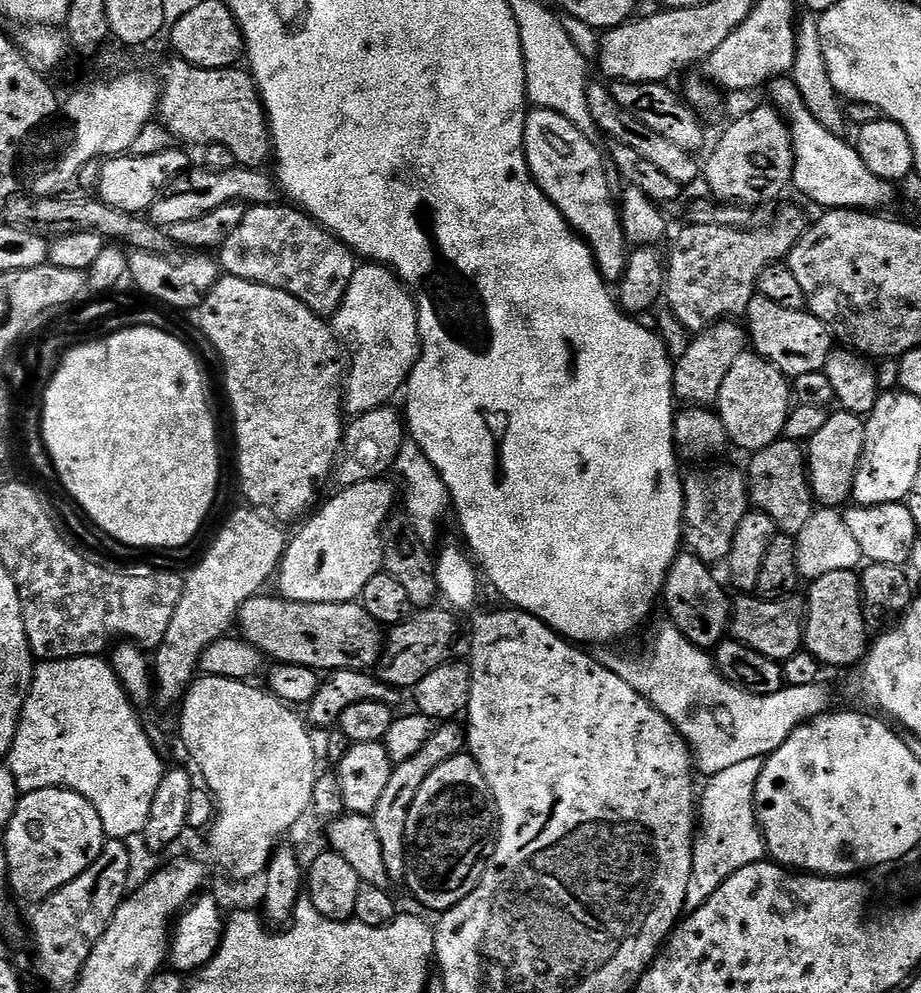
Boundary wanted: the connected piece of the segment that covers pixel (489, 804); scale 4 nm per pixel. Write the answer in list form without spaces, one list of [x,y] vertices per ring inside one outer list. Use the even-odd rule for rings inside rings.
[[[461,754],[442,762],[438,770],[422,782],[414,806],[410,806],[410,818],[406,822],[406,874],[404,880],[420,904],[433,908],[436,914],[443,914],[462,902],[478,886],[478,882],[488,869],[490,858],[496,849],[496,838],[500,813],[496,811],[496,799],[492,797],[492,787],[486,782],[480,764],[470,754]]]

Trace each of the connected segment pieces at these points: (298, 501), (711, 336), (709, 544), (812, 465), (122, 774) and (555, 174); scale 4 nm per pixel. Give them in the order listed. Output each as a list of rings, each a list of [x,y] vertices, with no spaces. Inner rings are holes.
[[[227,274],[221,275],[216,284],[210,290],[210,294],[202,301],[198,309],[200,315],[200,328],[204,331],[204,336],[210,343],[216,347],[216,352],[220,355],[220,360],[224,363],[224,388],[228,391],[228,400],[232,403],[232,416],[236,419],[236,448],[240,451],[240,488],[244,491],[244,496],[249,505],[255,506],[257,509],[263,510],[265,513],[271,514],[277,521],[285,522],[284,520],[296,520],[307,517],[309,513],[317,507],[318,501],[321,499],[320,487],[323,486],[327,480],[333,475],[336,467],[336,457],[340,455],[340,443],[344,441],[344,429],[346,427],[345,421],[340,421],[340,412],[342,413],[342,372],[340,376],[340,356],[342,357],[342,348],[336,339],[335,332],[332,331],[329,321],[323,316],[316,316],[308,307],[302,302],[298,302],[298,298],[294,298],[290,294],[286,294],[277,288],[271,288],[265,284],[255,284],[249,280],[243,280],[237,276],[229,276]]]
[[[735,319],[718,320],[709,324],[702,332],[691,337],[688,349],[675,361],[672,370],[672,387],[677,401],[685,400],[688,406],[715,405],[718,394],[722,390],[722,382],[726,382],[726,374],[742,353],[749,351],[750,337],[743,323]]]
[[[718,466],[700,470],[683,479],[684,485],[684,535],[687,551],[709,566],[727,560],[734,534],[742,518],[750,510],[747,475],[740,469]]]
[[[838,410],[806,444],[808,482],[817,505],[843,509],[852,500],[854,474],[864,449],[864,420],[854,411]]]
[[[79,656],[69,660],[46,660],[35,665],[32,673],[32,685],[28,691],[26,702],[22,706],[22,714],[18,722],[16,737],[12,743],[6,757],[6,763],[14,774],[17,788],[21,794],[42,790],[43,788],[68,788],[72,792],[82,794],[98,810],[98,818],[102,818],[104,834],[108,840],[131,841],[131,836],[139,837],[144,828],[148,825],[148,815],[150,814],[150,802],[154,802],[154,794],[162,782],[166,771],[166,764],[163,764],[162,756],[155,752],[150,738],[146,736],[144,729],[145,721],[140,718],[137,705],[130,699],[127,690],[123,687],[120,680],[116,677],[111,663],[107,659],[99,656]]]
[[[533,107],[531,111],[524,117],[524,157],[528,159],[528,169],[532,172],[532,178],[536,181],[536,185],[542,189],[542,191],[548,195],[548,200],[553,204],[554,207],[564,215],[565,222],[572,228],[572,231],[588,245],[588,249],[591,250],[593,256],[596,258],[596,266],[600,269],[600,275],[604,277],[605,281],[616,282],[619,281],[620,277],[624,274],[624,267],[628,265],[628,253],[629,249],[626,247],[626,241],[624,238],[624,231],[620,225],[620,217],[618,215],[617,205],[614,203],[614,192],[608,189],[608,172],[604,169],[606,166],[605,157],[601,154],[599,149],[596,149],[593,142],[587,138],[586,134],[578,130],[577,126],[574,126],[574,122],[568,121],[560,113],[556,113],[554,110]]]

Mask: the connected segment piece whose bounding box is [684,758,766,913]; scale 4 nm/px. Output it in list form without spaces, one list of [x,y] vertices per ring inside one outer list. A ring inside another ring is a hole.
[[[749,758],[747,762],[741,762],[735,766],[729,766],[722,770],[722,774],[714,774],[707,777],[708,784],[698,796],[698,831],[692,842],[692,873],[690,883],[686,886],[685,909],[689,913],[698,910],[708,899],[738,870],[742,870],[751,864],[761,863],[765,859],[764,832],[760,829],[760,823],[756,817],[756,787],[758,778],[762,778],[765,758]]]

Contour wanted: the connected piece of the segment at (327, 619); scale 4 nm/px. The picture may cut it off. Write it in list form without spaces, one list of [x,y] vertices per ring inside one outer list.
[[[276,594],[266,595],[251,597],[242,605],[238,632],[269,661],[310,666],[317,670],[372,670],[379,665],[386,636],[382,625],[366,614],[363,604],[307,604],[286,600]]]

